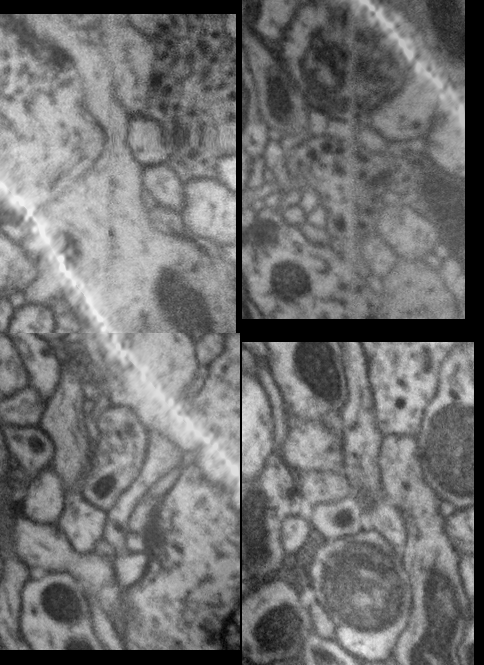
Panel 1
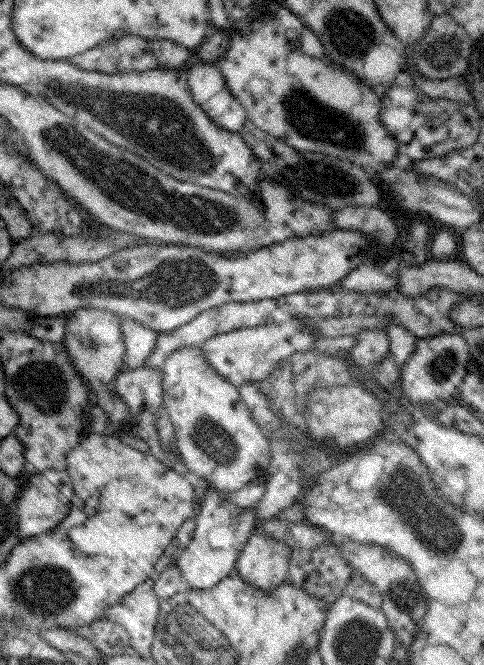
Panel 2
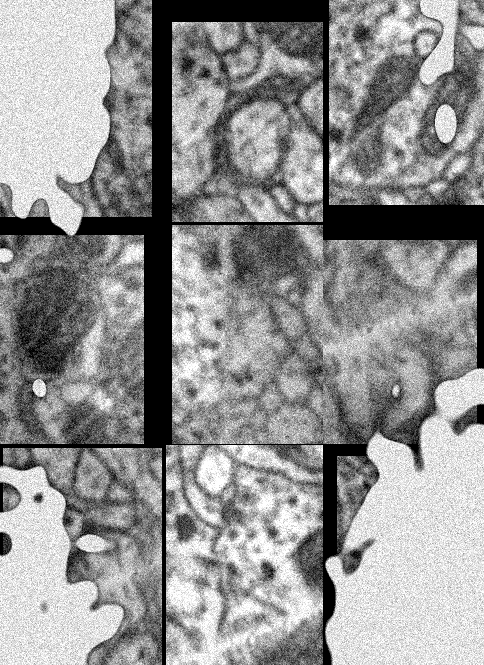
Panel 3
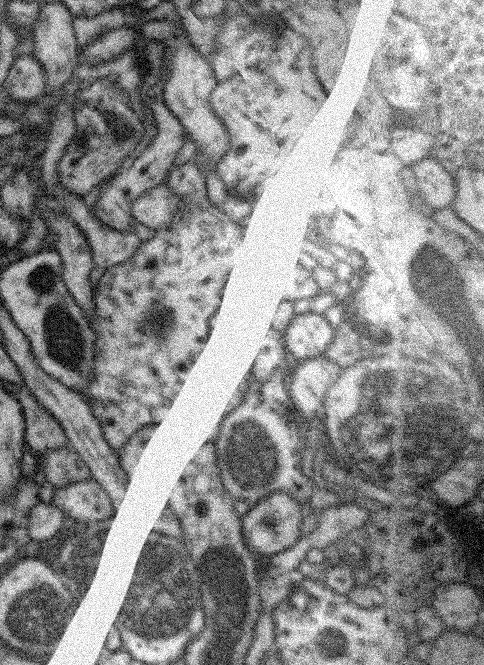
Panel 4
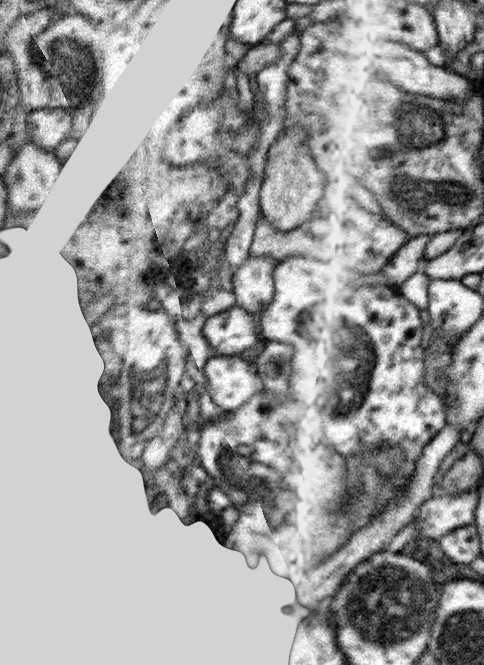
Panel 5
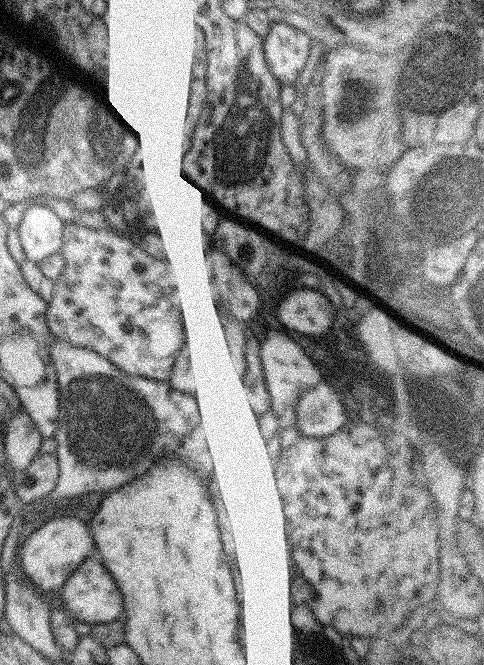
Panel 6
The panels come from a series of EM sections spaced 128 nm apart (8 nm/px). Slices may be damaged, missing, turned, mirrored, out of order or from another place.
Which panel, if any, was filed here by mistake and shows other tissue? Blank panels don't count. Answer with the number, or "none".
2

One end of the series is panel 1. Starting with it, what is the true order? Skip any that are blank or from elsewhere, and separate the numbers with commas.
1, 4, 5, 3, 6

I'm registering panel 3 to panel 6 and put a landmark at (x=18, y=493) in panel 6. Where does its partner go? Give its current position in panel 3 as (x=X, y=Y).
(x=220, y=70)

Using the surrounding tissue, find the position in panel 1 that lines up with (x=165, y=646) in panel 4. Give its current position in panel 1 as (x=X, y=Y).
(x=382, y=641)

